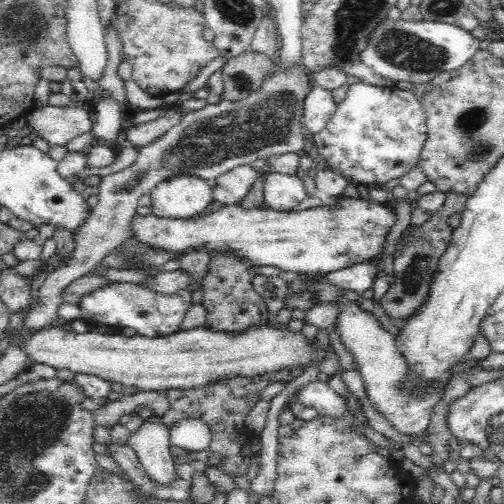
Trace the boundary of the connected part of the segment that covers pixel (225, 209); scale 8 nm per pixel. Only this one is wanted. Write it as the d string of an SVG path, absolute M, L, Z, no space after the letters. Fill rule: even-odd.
M340 197L340 208L330 211L322 207L300 211L274 211L266 208L243 208L241 204L220 206L212 212L198 214L186 219L159 218L135 215L129 225L129 238L146 248L167 252L181 257L188 250L203 250L208 256L227 256L249 266L276 266L283 275L294 273L332 273L354 264L380 257L384 238L395 225L396 214L382 204L356 198Z

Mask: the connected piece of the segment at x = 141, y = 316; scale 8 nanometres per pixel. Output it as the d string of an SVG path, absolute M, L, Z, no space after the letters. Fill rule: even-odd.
M118 283L84 296L78 306L81 316L88 323L105 326L123 326L138 331L140 336L163 337L174 334L179 322L191 307L191 295L180 290L172 295L156 294L140 288L138 284Z

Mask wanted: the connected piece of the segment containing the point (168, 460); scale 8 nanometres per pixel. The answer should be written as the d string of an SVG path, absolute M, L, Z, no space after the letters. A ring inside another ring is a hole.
M162 423L143 424L128 438L128 446L136 451L148 478L157 488L170 487L181 479L169 451L170 445L168 428Z

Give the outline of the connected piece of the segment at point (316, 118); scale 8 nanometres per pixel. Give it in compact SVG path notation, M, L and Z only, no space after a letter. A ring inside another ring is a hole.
M313 84L304 99L301 121L305 131L312 136L320 132L330 120L336 107L331 91Z

